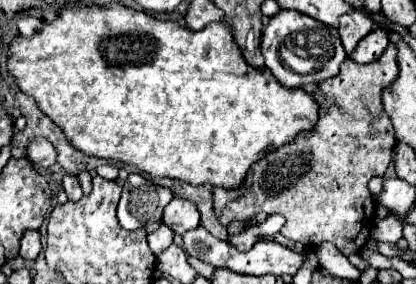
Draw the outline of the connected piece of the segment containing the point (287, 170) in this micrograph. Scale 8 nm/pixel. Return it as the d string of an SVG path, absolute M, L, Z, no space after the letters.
M388 45L380 59L358 65L346 59L340 73L314 91L320 101L320 121L308 133L302 133L294 143L280 147L270 157L260 159L248 173L238 191L214 189L214 213L228 227L240 215L240 221L250 221L258 213L280 213L288 219L282 235L300 241L308 247L318 247L324 241L348 257L360 253L368 243L376 221L376 203L368 189L368 181L384 175L392 161L396 143L394 127L384 111L382 93L398 77L398 47Z

